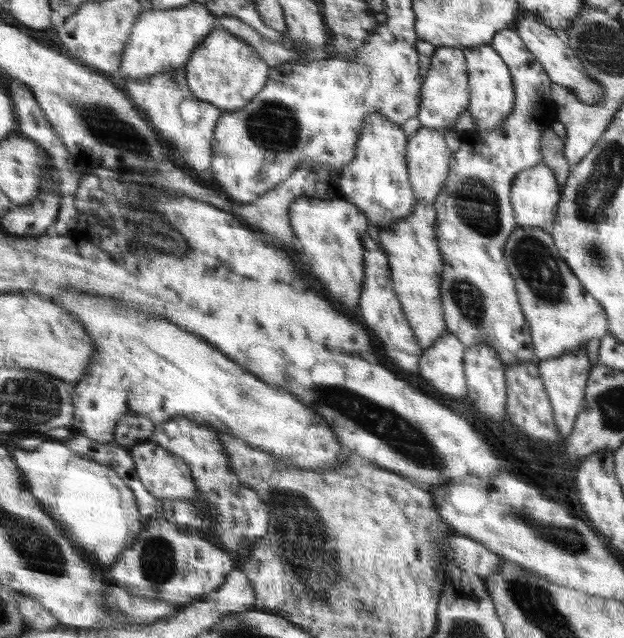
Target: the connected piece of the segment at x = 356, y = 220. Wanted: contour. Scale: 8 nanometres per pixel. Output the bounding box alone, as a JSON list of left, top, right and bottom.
[288,196,368,311]

